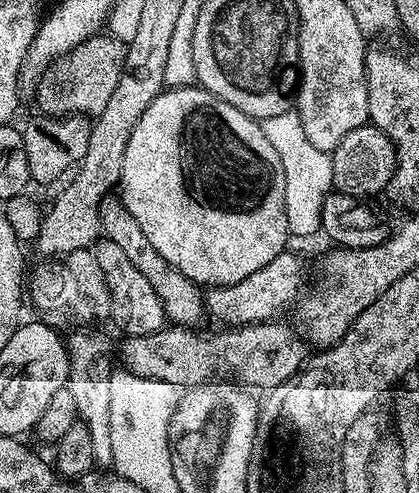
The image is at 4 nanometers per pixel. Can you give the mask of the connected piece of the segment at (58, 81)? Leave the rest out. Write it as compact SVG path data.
M97 34L65 56L53 60L34 89L36 104L40 107L37 109L45 116L100 116L102 110L106 110L106 102L110 102L110 94L114 94L118 86L118 78L122 78L125 51L126 46L121 40Z

